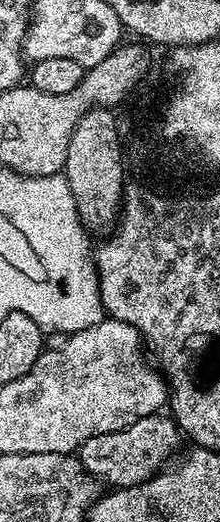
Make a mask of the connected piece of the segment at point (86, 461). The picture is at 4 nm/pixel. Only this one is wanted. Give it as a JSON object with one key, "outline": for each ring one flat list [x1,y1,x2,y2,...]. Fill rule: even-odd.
{"outline":[[169,416,141,417,136,423,124,427,124,431,112,431,108,435,96,435,88,439,78,446,76,456,82,466,92,476,97,477,99,482,106,484,107,481,110,487,123,489,144,483,149,477,155,477,171,460,169,457,174,452,179,452,178,437,180,438,179,427]]}

